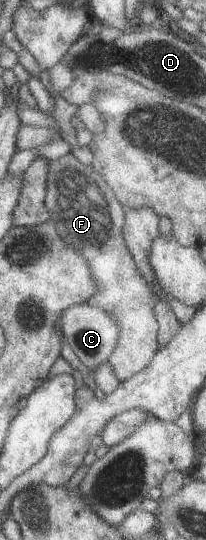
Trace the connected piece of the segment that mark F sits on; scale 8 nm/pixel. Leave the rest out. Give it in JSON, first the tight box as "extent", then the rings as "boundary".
{"extent":[44,153,158,381],"boundary":[[[71,153],[48,159],[47,165],[44,206],[50,215],[49,221],[54,223],[59,237],[83,256],[96,281],[96,292],[85,303],[110,313],[117,322],[116,346],[105,363],[109,364],[117,381],[123,381],[139,373],[158,349],[158,323],[153,315],[158,298],[136,270],[122,234],[125,209],[117,203],[103,178]]]}

